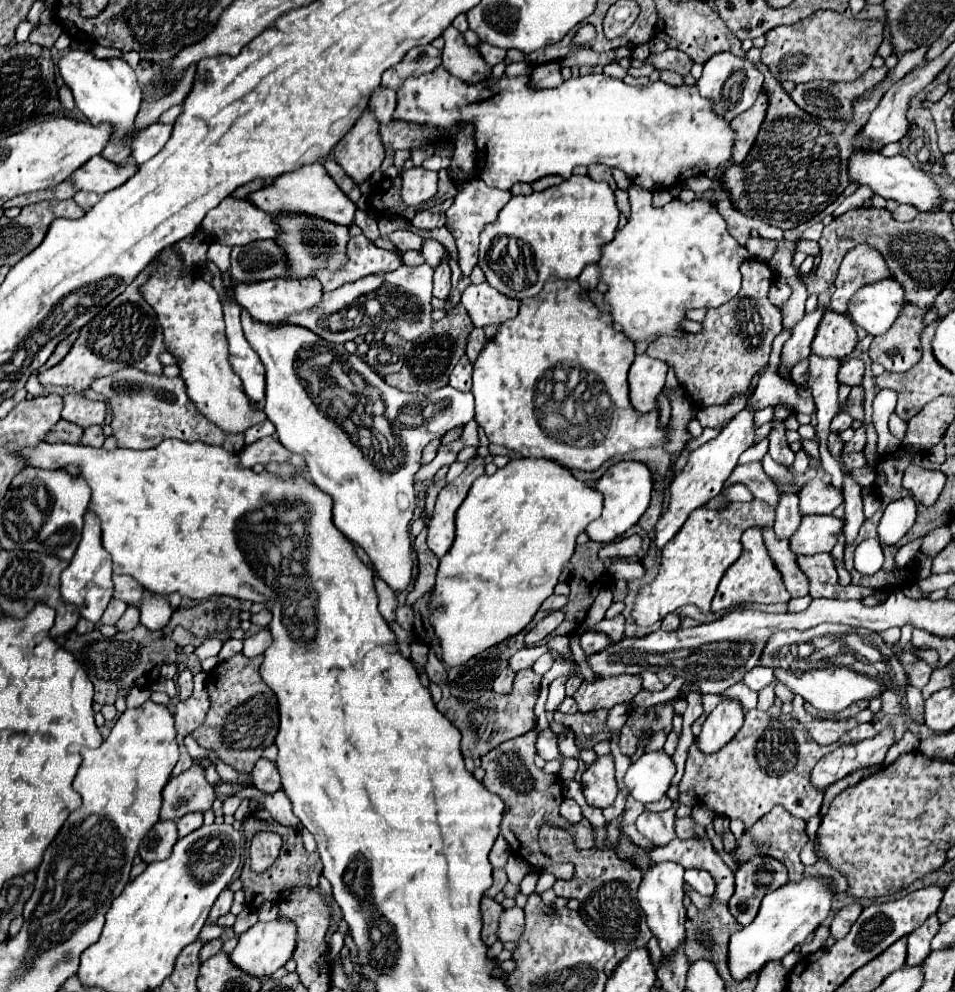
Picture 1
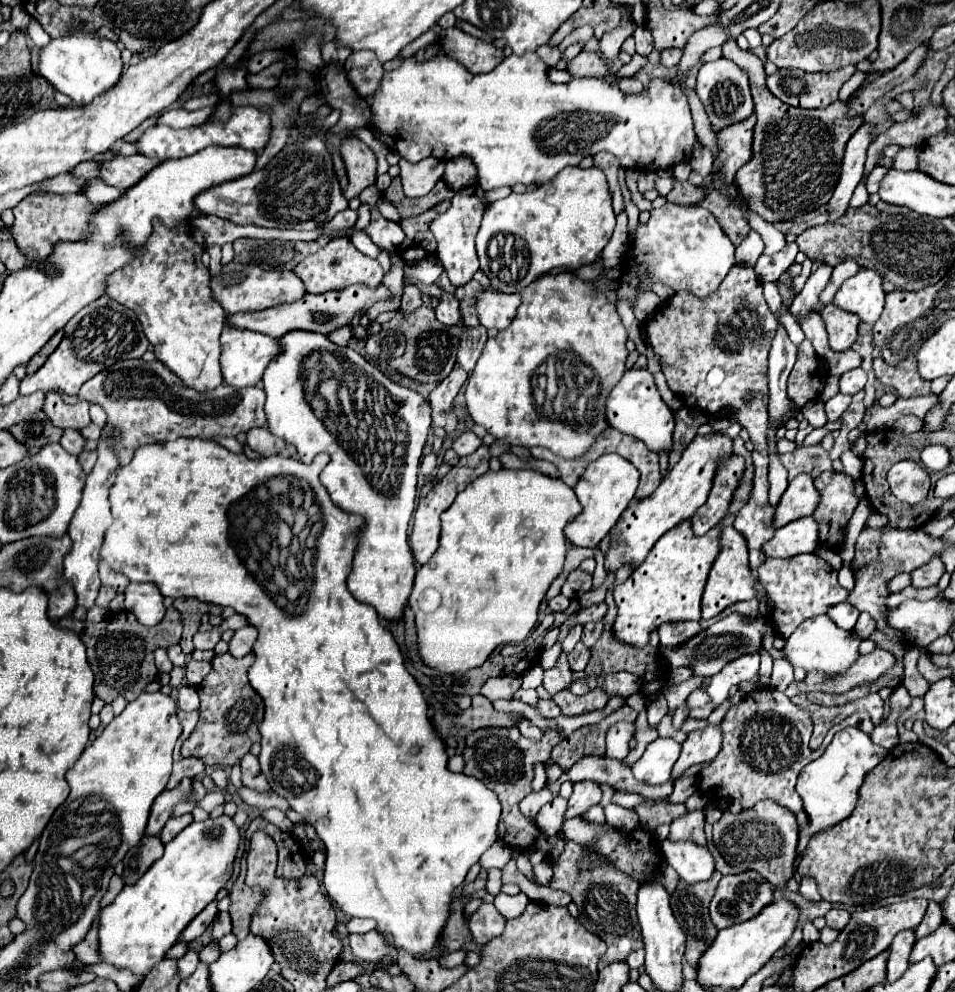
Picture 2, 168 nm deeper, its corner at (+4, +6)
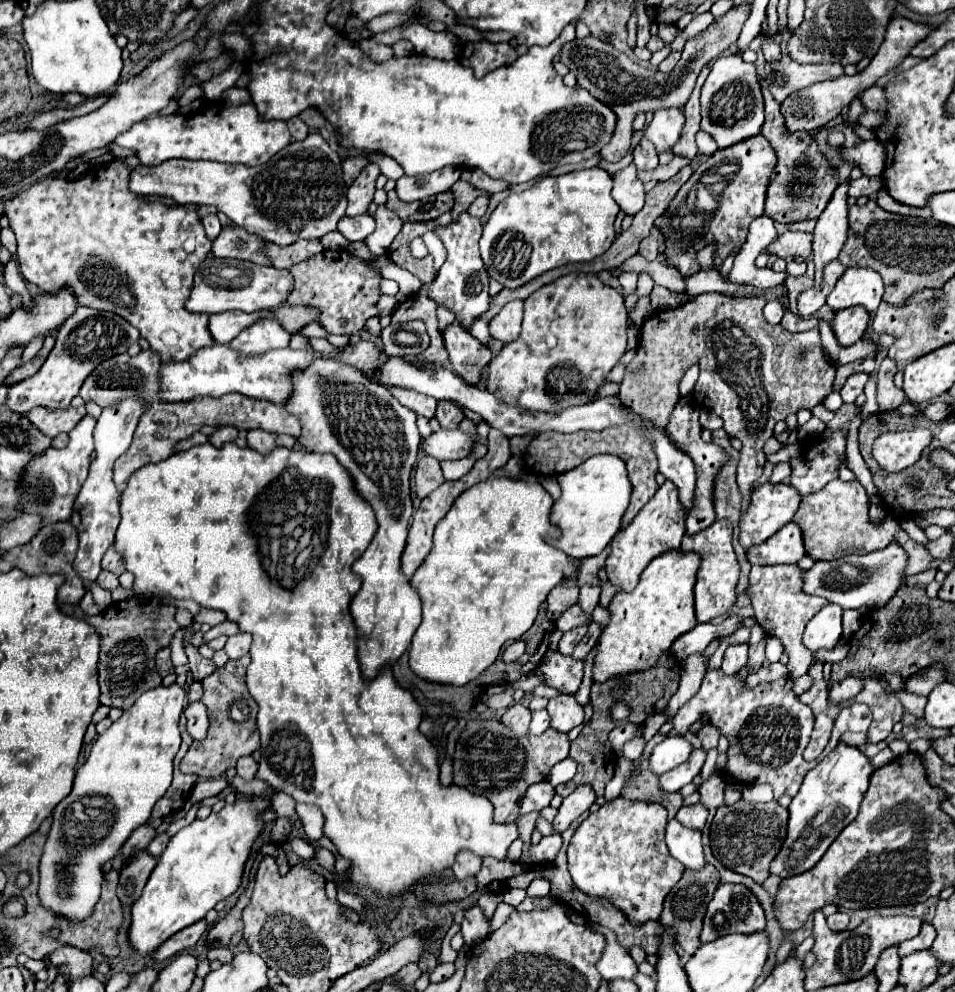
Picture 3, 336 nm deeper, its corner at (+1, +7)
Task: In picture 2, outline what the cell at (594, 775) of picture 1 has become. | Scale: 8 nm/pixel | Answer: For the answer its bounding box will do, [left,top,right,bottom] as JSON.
[565,781,603,817]

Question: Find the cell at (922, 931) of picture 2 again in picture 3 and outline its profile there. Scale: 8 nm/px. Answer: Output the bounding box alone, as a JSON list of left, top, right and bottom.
[898,924,936,958]

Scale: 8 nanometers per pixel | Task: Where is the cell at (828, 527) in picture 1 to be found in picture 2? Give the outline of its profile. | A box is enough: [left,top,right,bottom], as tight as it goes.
[765,517,819,557]

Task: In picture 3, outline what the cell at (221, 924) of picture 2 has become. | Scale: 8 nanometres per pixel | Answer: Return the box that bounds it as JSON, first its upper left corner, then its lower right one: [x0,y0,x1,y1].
[208,946,234,964]

